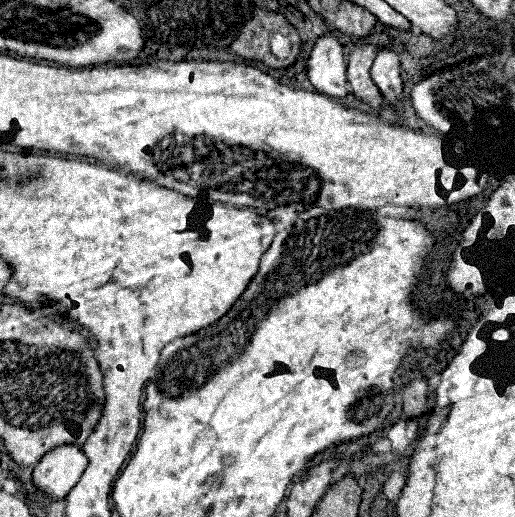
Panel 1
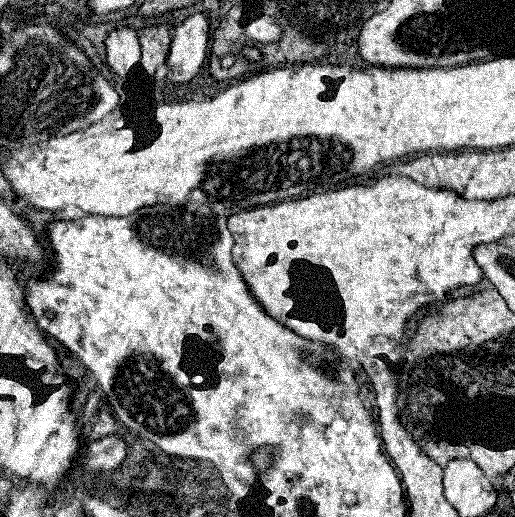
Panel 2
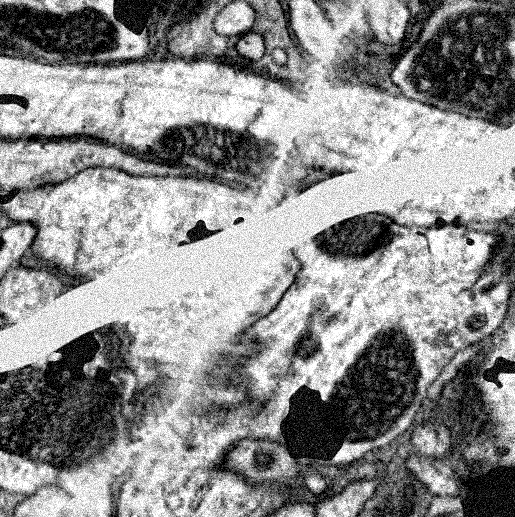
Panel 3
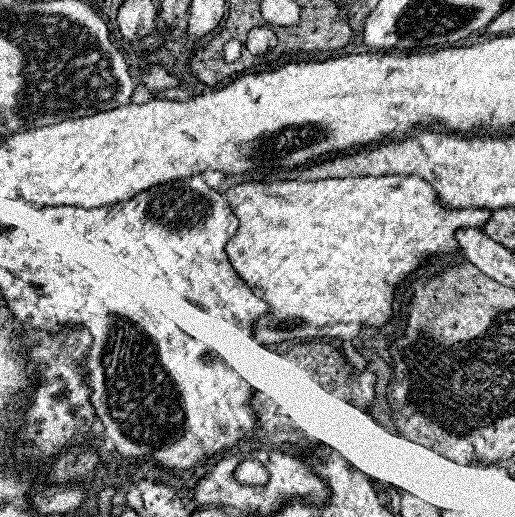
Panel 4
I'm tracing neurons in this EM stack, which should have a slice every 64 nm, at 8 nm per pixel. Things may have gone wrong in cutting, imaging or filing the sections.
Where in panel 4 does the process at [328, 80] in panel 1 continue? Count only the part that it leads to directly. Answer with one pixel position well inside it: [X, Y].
[207, 7]

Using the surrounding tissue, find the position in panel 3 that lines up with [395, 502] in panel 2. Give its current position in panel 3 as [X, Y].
[127, 503]

